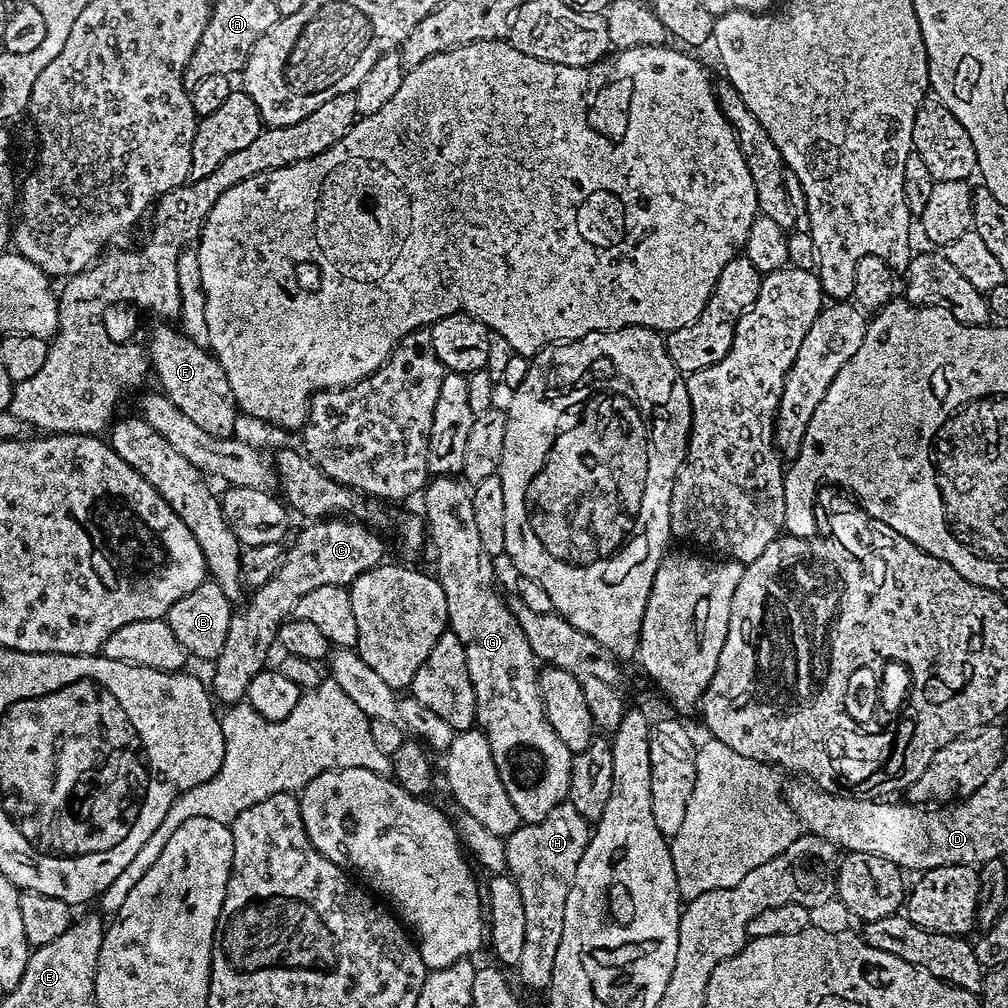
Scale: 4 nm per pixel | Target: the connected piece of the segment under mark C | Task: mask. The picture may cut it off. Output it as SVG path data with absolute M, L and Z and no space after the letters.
M320 518L309 524L312 524L309 528L301 530L292 549L285 551L282 566L274 578L266 586L255 589L240 609L245 608L232 617L222 654L211 665L210 688L224 706L241 703L247 697L252 676L264 671L269 663L268 647L277 643L279 628L292 616L294 606L298 606L304 595L318 590L318 586L350 586L366 570L378 567L385 559L384 540L380 537L383 535L367 523L352 518Z

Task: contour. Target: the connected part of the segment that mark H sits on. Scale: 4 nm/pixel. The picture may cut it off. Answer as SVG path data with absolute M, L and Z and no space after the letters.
M567 802L559 804L554 810L550 810L550 814L546 814L546 818L542 818L542 822L534 822L533 824L521 823L518 830L514 830L504 840L504 853L506 854L506 862L508 863L506 872L511 876L512 880L518 886L518 890L522 894L522 906L526 910L526 939L522 946L522 958L518 958L515 964L515 971L520 971L520 980L528 988L547 989L552 983L552 975L554 974L554 954L558 954L558 942L562 942L562 922L566 922L566 894L570 894L570 886L574 882L574 874L578 871L578 862L582 862L582 854L588 845L588 837L590 835L590 824L578 814L578 810L574 810L574 806Z

